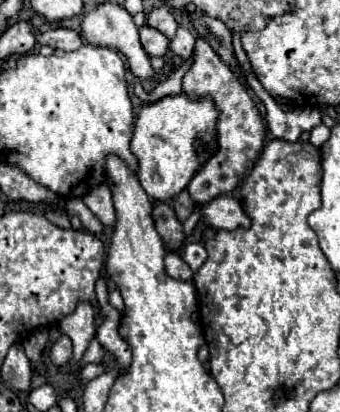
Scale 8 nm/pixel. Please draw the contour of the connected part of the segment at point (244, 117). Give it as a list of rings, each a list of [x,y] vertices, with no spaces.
[[[197,40],[193,54],[195,54],[193,64],[183,76],[183,92],[189,98],[201,98],[205,94],[213,96],[215,104],[217,104],[217,108],[221,112],[219,122],[217,122],[219,150],[195,174],[195,178],[187,186],[187,190],[189,190],[191,198],[195,200],[195,204],[207,204],[213,198],[235,190],[241,184],[241,180],[249,174],[249,170],[253,168],[253,162],[261,154],[261,148],[263,148],[263,142],[265,142],[265,128],[263,128],[259,110],[255,108],[255,102],[253,102],[249,90],[219,60],[219,56],[211,50],[211,46],[205,40]]]

